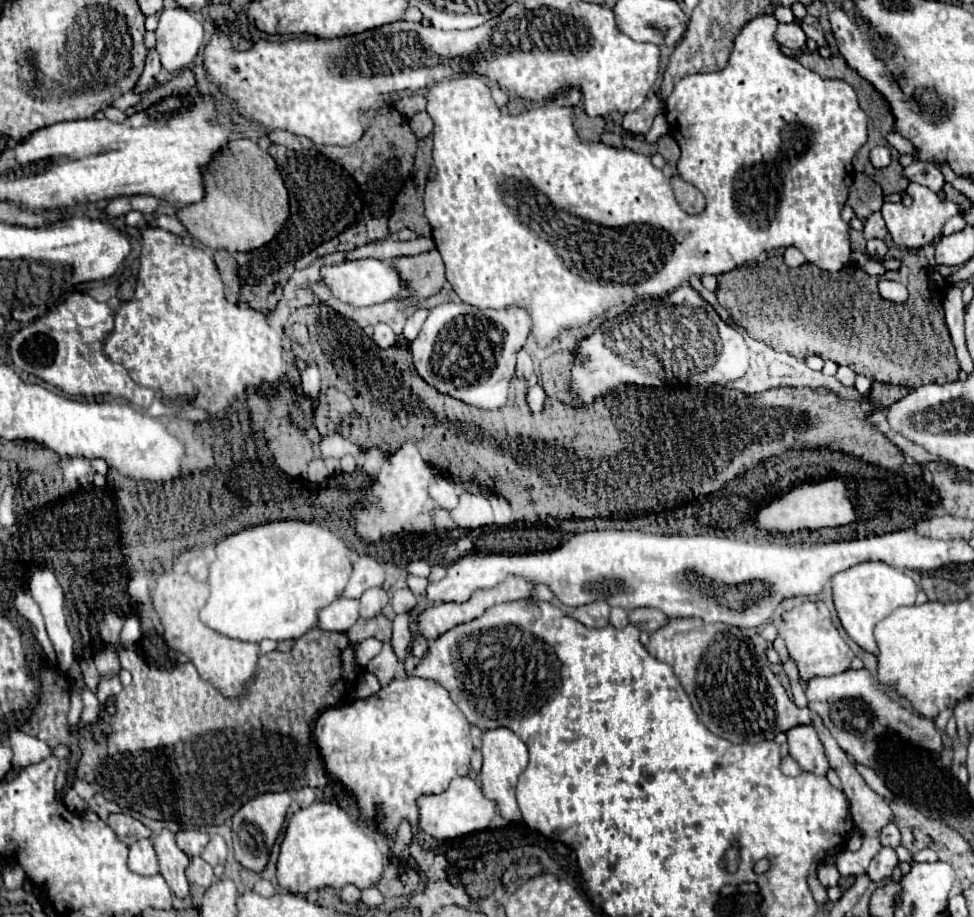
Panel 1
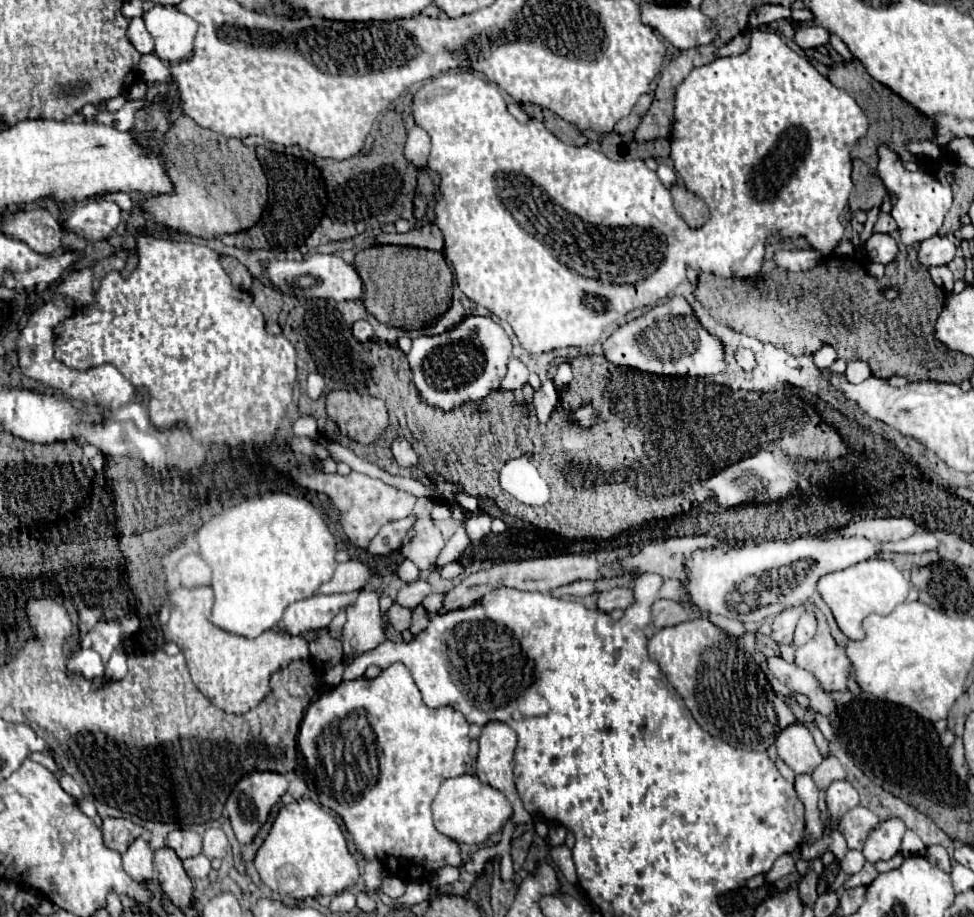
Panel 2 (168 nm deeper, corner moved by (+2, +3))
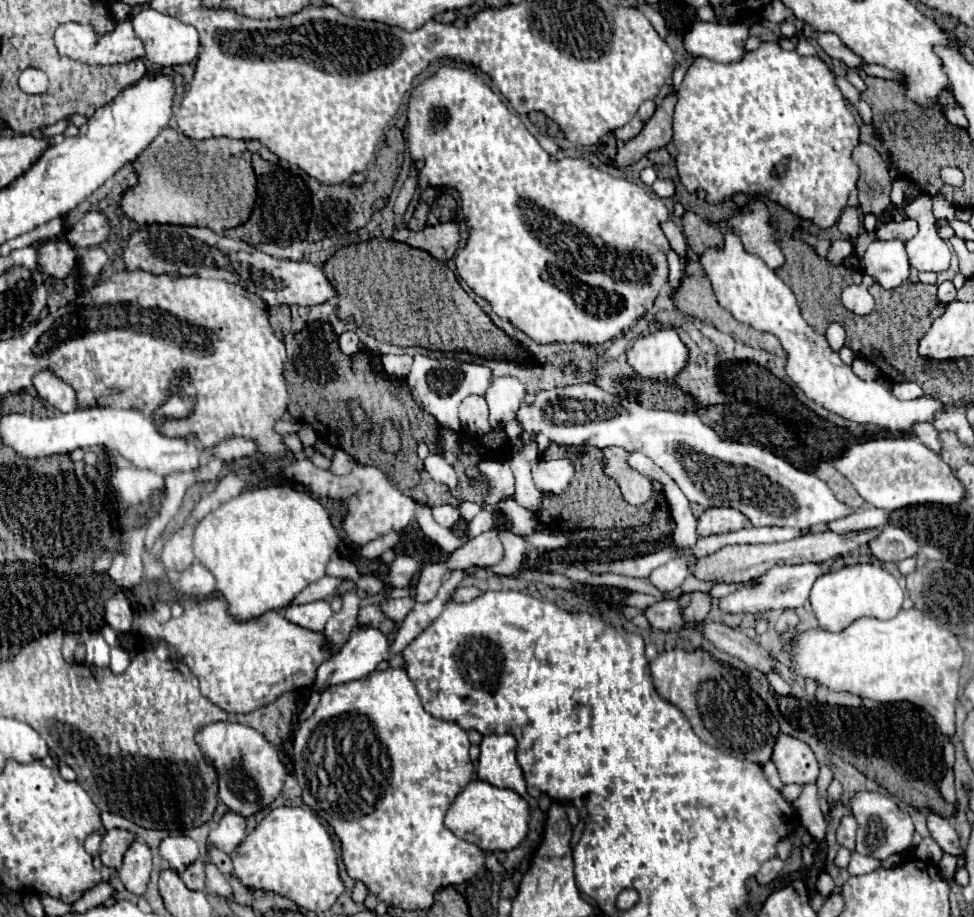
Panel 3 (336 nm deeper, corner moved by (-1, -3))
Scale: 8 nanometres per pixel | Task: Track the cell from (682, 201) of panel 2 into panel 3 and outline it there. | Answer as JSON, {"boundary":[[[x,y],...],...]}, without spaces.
{"boundary":[[[686,211],[682,215],[682,231],[690,249],[698,255],[702,255],[706,247],[724,245],[724,233],[720,231],[720,227],[714,221],[696,215],[694,211]]]}

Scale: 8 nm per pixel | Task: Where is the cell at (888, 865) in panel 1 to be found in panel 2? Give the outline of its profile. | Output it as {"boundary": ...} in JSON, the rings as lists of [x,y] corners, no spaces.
{"boundary":[[[897,817],[881,821],[867,835],[867,841],[865,841],[865,847],[863,847],[865,859],[869,863],[877,863],[877,861],[887,861],[893,855],[897,855],[905,831],[907,831],[905,823]]]}

